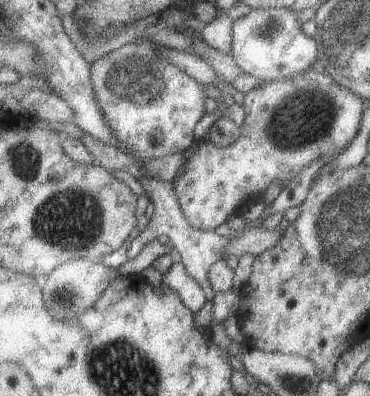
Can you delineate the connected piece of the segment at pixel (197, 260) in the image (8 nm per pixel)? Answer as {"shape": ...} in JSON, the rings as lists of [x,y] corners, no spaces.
{"shape":[[[146,178],[146,180],[142,180],[142,186],[145,188],[145,191],[151,195],[151,200],[155,205],[155,211],[150,220],[149,227],[131,242],[131,246],[127,252],[128,258],[134,259],[138,257],[139,254],[142,254],[142,250],[144,250],[152,240],[156,240],[158,236],[169,236],[181,253],[183,257],[182,262],[185,263],[188,272],[196,278],[196,281],[200,284],[207,298],[214,302],[218,296],[218,292],[216,288],[214,288],[212,280],[210,280],[210,270],[214,268],[214,264],[227,260],[226,248],[230,246],[230,242],[232,242],[236,236],[242,236],[242,234],[250,232],[250,230],[253,229],[252,224],[246,225],[238,232],[232,232],[229,236],[221,236],[216,230],[200,230],[200,228],[196,228],[196,226],[190,224],[190,220],[188,220],[188,216],[186,216],[184,212],[182,204],[180,204],[176,182],[166,182],[166,180],[162,180],[162,178]]]}

